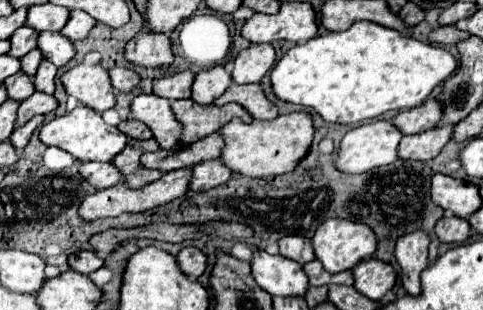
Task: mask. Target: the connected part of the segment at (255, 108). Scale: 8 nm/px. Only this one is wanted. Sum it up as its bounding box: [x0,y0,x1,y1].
[214,84,278,120]

